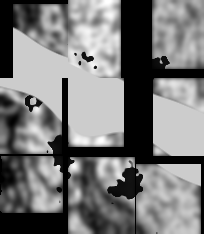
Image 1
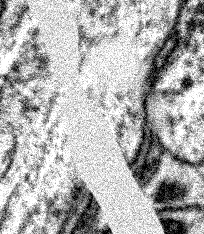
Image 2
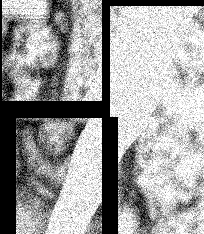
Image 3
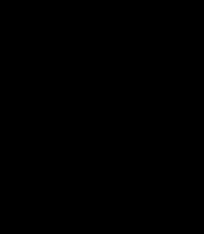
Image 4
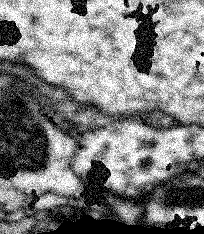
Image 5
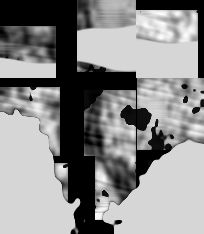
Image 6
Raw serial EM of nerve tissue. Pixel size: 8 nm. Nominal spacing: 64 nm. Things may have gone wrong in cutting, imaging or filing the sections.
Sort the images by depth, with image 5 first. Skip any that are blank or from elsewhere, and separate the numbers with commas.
5, 1, 2, 6, 3

